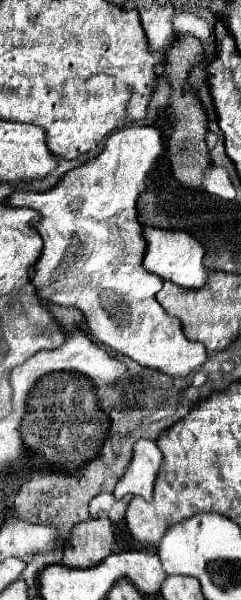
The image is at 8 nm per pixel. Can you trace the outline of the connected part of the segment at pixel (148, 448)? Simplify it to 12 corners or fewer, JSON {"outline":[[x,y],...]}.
{"outline":[[138,439],[132,461],[114,497],[152,499],[162,453],[150,439]]}

